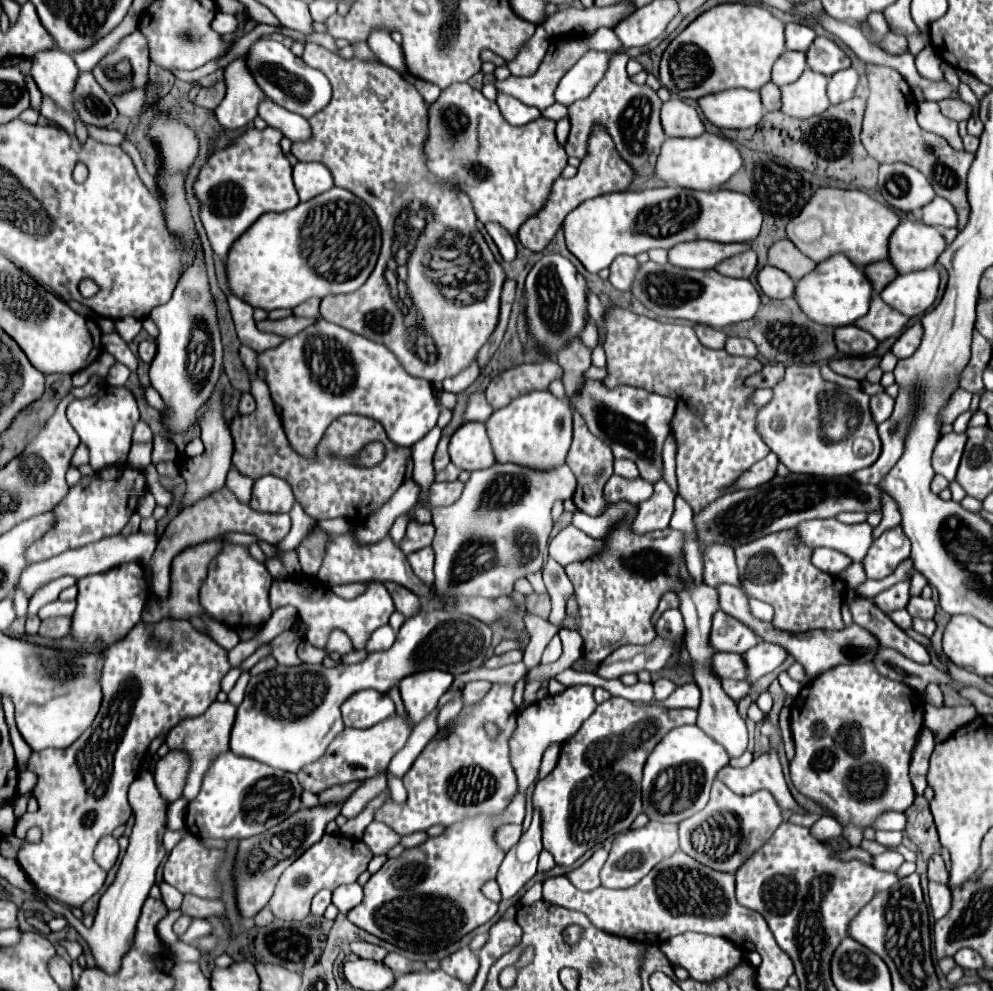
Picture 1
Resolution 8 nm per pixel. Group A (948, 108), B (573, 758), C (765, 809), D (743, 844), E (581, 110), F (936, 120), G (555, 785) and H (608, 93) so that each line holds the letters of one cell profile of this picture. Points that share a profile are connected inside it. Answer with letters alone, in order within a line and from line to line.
A
B G
C D
E H
F

